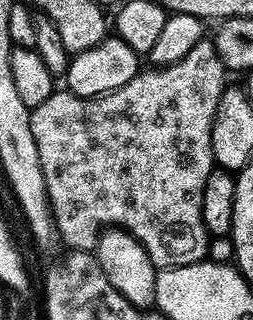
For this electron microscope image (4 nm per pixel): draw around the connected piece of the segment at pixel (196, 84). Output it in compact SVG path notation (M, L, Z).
M202 39L199 43L195 43L195 47L191 47L191 51L183 59L170 65L142 68L130 81L123 83L123 87L119 87L115 91L104 93L98 97L80 97L68 91L62 91L62 93L55 91L47 100L39 103L39 107L31 110L29 114L31 135L35 135L35 147L39 147L39 163L43 167L43 179L47 183L53 221L56 223L60 242L64 242L68 250L77 249L90 252L96 248L99 236L103 231L108 227L114 227L123 229L138 239L158 270L187 266L206 258L211 238L206 231L202 217L203 188L207 187L207 175L211 175L211 171L215 168L211 151L211 131L219 107L219 99L227 88L225 77L227 78L227 70L219 59L212 40Z

